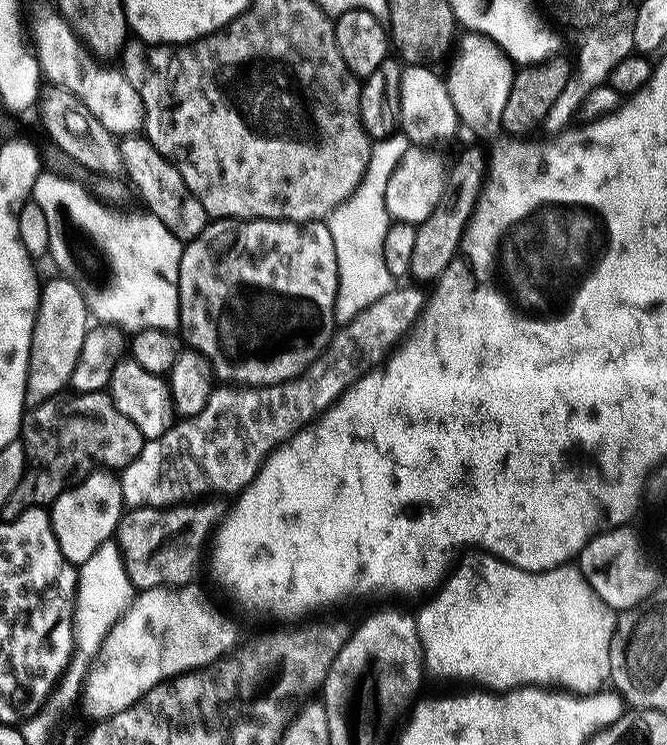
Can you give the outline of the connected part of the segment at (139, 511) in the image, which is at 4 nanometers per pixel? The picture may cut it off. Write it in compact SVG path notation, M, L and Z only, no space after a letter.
M215 499L173 504L171 508L133 508L120 517L115 539L124 555L124 565L133 589L183 588L197 578L204 547L209 547L226 508L215 504Z

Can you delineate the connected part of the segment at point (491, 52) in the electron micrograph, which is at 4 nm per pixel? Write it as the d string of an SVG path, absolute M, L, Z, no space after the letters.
M465 33L456 46L453 62L445 75L447 93L454 103L461 125L480 136L490 136L501 131L502 113L516 70L504 52L487 36Z

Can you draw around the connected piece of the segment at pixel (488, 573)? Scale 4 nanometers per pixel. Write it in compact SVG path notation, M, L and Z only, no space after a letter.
M473 551L460 565L453 567L447 573L446 579L435 589L432 601L421 612L415 613L418 626L418 638L424 647L424 667L429 673L436 676L445 676L448 680L473 680L473 685L484 690L494 692L506 692L510 688L522 688L525 686L555 686L557 689L573 694L596 694L603 684L609 683L610 674L610 638L616 629L617 613L586 582L586 578L580 573L579 567L565 566L551 568L545 572L527 572L513 564L507 564L496 556L490 556L486 552Z

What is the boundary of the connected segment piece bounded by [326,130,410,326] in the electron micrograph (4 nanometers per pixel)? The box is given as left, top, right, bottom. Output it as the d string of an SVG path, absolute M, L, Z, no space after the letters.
M400 130L375 141L358 190L354 190L354 194L350 194L350 198L346 198L346 202L338 205L326 218L330 238L334 238L334 254L338 254L337 325L349 324L394 287L394 278L390 270L386 270L386 258L382 258L382 242L386 242L386 230L390 223L384 195L390 174L394 174L409 146L408 137Z

